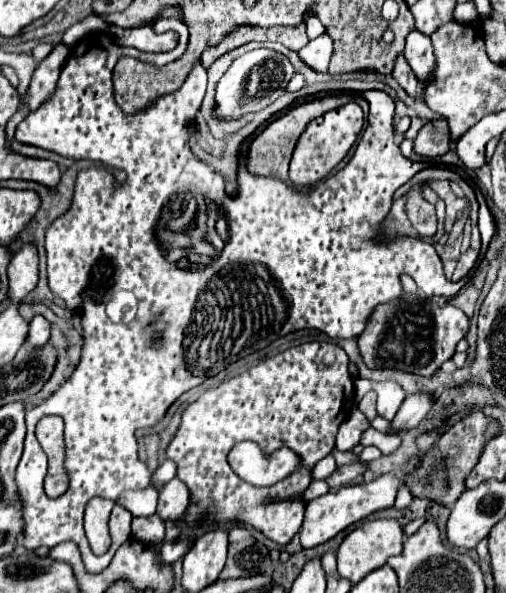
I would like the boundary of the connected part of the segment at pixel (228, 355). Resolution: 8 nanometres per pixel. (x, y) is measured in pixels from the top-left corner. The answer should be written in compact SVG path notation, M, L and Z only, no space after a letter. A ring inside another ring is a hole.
M164 18L164 20L158 20L156 22L156 26L154 26L154 32L168 32L168 30L176 30L178 34L180 34L180 40L178 40L178 46L172 50L172 52L164 52L164 54L148 54L148 52L140 52L138 48L132 48L132 46L118 46L110 36L86 36L80 44L76 44L74 48L72 48L72 52L70 52L70 56L68 56L68 62L66 62L66 66L64 66L64 70L62 70L62 76L60 76L60 82L58 82L56 86L56 92L54 93L54 98L50 98L44 106L40 106L40 110L38 112L32 112L32 114L28 114L18 126L16 126L16 140L20 140L20 142L24 142L24 144L30 144L30 140L32 140L32 144L34 146L40 146L40 148L44 148L44 150L49 150L55 152L64 158L70 158L73 160L90 160L90 162L96 162L96 164L100 164L100 166L104 166L104 168L110 168L110 170L124 170L126 174L128 174L128 182L127 180L121 184L117 185L115 183L114 178L112 178L112 174L108 172L108 170L104 170L104 168L88 168L86 172L84 172L84 176L78 176L78 180L76 180L76 190L74 190L74 200L72 200L72 206L70 206L70 210L62 216L62 218L58 218L50 228L48 228L48 232L46 232L46 258L47 258L47 275L48 275L48 285L50 290L54 292L54 296L58 296L58 298L62 298L64 302L66 302L66 308L68 310L80 310L80 316L82 316L82 320L80 320L80 324L82 324L82 334L84 334L84 346L82 346L82 354L80 354L80 362L78 362L78 366L76 366L76 370L74 370L74 374L48 398L48 400L44 400L42 404L38 404L36 408L32 408L32 410L28 410L26 412L26 426L28 426L28 434L26 434L26 444L24 444L24 454L22 454L22 458L20 458L20 464L18 464L18 468L16 468L16 486L18 486L18 496L20 496L20 502L22 502L22 520L24 520L24 548L26 550L34 550L34 548L38 548L38 546L46 546L46 548L52 548L52 546L56 546L56 544L60 544L60 542L64 542L64 540L72 540L72 542L76 542L78 544L78 548L80 548L80 552L82 552L82 560L84 560L84 566L86 566L86 570L88 572L100 572L100 570L104 570L108 564L110 564L110 560L112 560L112 556L114 556L114 552L116 552L116 548L118 546L122 546L128 538L130 538L130 520L132 520L132 514L126 510L126 508L122 508L120 504L116 504L114 508L112 508L112 514L110 514L110 522L108 522L108 526L110 526L110 538L112 538L112 544L110 544L110 550L106 552L106 554L102 554L102 556L96 556L92 550L90 550L90 544L88 544L88 538L86 538L86 534L84 534L84 508L86 508L86 504L88 504L88 500L90 498L94 498L94 496L102 496L102 498L108 498L108 494L110 494L110 498L108 500L118 500L120 498L120 494L122 492L126 492L126 490L142 490L142 488L146 488L148 486L148 482L150 482L150 470L146 468L146 464L144 462L140 462L140 458L138 458L138 452L136 452L136 438L134 438L134 432L136 432L136 428L144 428L144 426L154 426L162 416L164 416L164 412L166 412L166 408L178 398L178 396L182 396L186 390L190 390L190 388L194 388L194 386L198 386L200 382L204 382L208 376L212 376L212 374L218 374L222 368L226 368L230 362L234 362L234 360L238 360L240 356L242 356L242 350L246 352L248 350L248 354L252 354L252 352L256 352L256 348L264 348L264 346L268 346L272 340L276 340L276 338L280 338L280 336L284 336L282 332L294 332L294 330L302 330L302 328L316 328L316 330L320 330L320 332L324 332L324 334L328 334L330 338L354 338L354 336L360 336L362 334L362 330L366 328L366 324L368 324L368 320L370 320L370 316L372 316L372 312L380 306L380 304L388 304L388 302L394 302L394 300L398 300L400 296L402 296L402 282L400 282L400 276L402 274L408 274L408 276L412 276L414 278L414 282L420 286L420 290L426 294L426 296L444 296L444 298L452 298L452 296L456 296L458 292L460 292L460 288L462 286L458 286L458 284L454 284L454 282L448 282L446 280L446 276L444 276L444 270L442 270L442 262L440 262L440 258L438 258L438 254L436 254L436 250L434 250L434 246L430 244L430 242L424 242L424 240L414 240L414 238L398 238L398 240L392 240L392 242L374 242L374 228L378 228L378 224L386 218L386 214L388 214L388 210L390 210L390 204L392 204L392 196L394 196L394 192L402 186L402 184L406 184L418 170L422 170L422 168L426 168L426 162L414 162L414 160L410 160L410 158L404 158L402 156L402 152L398 150L398 146L396 146L396 142L394 142L394 136L392 136L392 114L394 114L394 100L386 94L386 92L382 92L382 90L366 90L364 92L364 98L368 100L368 104L370 104L370 114L368 114L368 124L366 124L366 128L364 128L364 132L362 132L362 138L360 138L360 142L358 142L358 146L356 146L356 152L354 152L354 156L350 158L350 162L342 168L342 170L338 170L334 176L330 176L330 178L326 178L326 180L322 180L318 186L316 186L316 190L312 190L312 192L308 192L308 194L300 194L300 192L296 192L296 190L292 190L290 186L286 186L286 184L278 184L278 180L272 180L272 178L262 178L262 176L252 176L252 174L248 174L248 170L245 167L244 160L241 160L240 169L238 170L238 176L236 176L236 182L238 182L238 190L236 190L236 194L230 197L224 190L216 190L216 194L214 196L208 196L208 198L214 198L214 200L218 200L220 202L220 206L226 210L226 220L228 220L228 224L234 224L234 228L230 228L230 232L228 232L228 248L222 248L222 252L216 256L216 258L212 258L212 260L200 260L200 248L196 248L196 254L194 254L194 250L192 250L192 236L190 236L190 244L188 244L188 248L184 248L180 242L182 242L182 238L186 236L186 228L188 228L188 224L184 224L184 216L186 216L186 204L190 204L190 200L192 200L192 194L182 194L182 190L192 190L192 176L200 176L200 172L202 172L202 160L198 160L192 152L190 152L190 144L188 144L188 140L190 140L190 136L194 136L194 128L192 128L192 122L196 122L196 116L198 116L198 112L200 112L200 106L202 106L202 100L204 100L204 92L206 92L206 68L202 66L202 60L198 60L196 64L194 64L194 68L192 68L192 72L188 74L188 78L186 78L186 82L182 84L182 88L180 90L176 90L174 94L168 94L166 98L162 98L162 100L158 100L156 102L156 106L152 106L152 108L148 108L146 112L140 112L138 116L126 116L124 112L120 112L120 108L118 108L118 104L116 104L114 98L114 89L113 89L113 81L112 81L112 73L114 69L114 64L118 62L118 58L120 56L136 56L138 60L142 60L142 62L146 62L146 64L152 64L152 66L166 66L166 64L170 64L170 62L174 62L174 60L178 60L184 52L186 52L186 46L188 46L188 26L184 24L184 22L180 22L180 20L168 20L168 18ZM204 292L204 310L198 310L202 304L200 304L200 294ZM198 312L204 312L204 328L200 328L198 326L198 318L196 318L196 314ZM48 414L58 414L58 416L62 416L62 420L64 420L64 424L66 424L66 450L68 450L68 458L66 458L66 468L68 468L68 474L70 474L70 484L68 484L68 490L62 494L62 496L58 496L58 498L49 498L45 491L44 491L44 474L47 474L47 467L48 467L48 460L46 454L44 454L44 450L40 448L40 444L38 444L38 440L36 440L36 436L34 436L34 428L36 428L36 422L42 418L42 416L48 416Z

